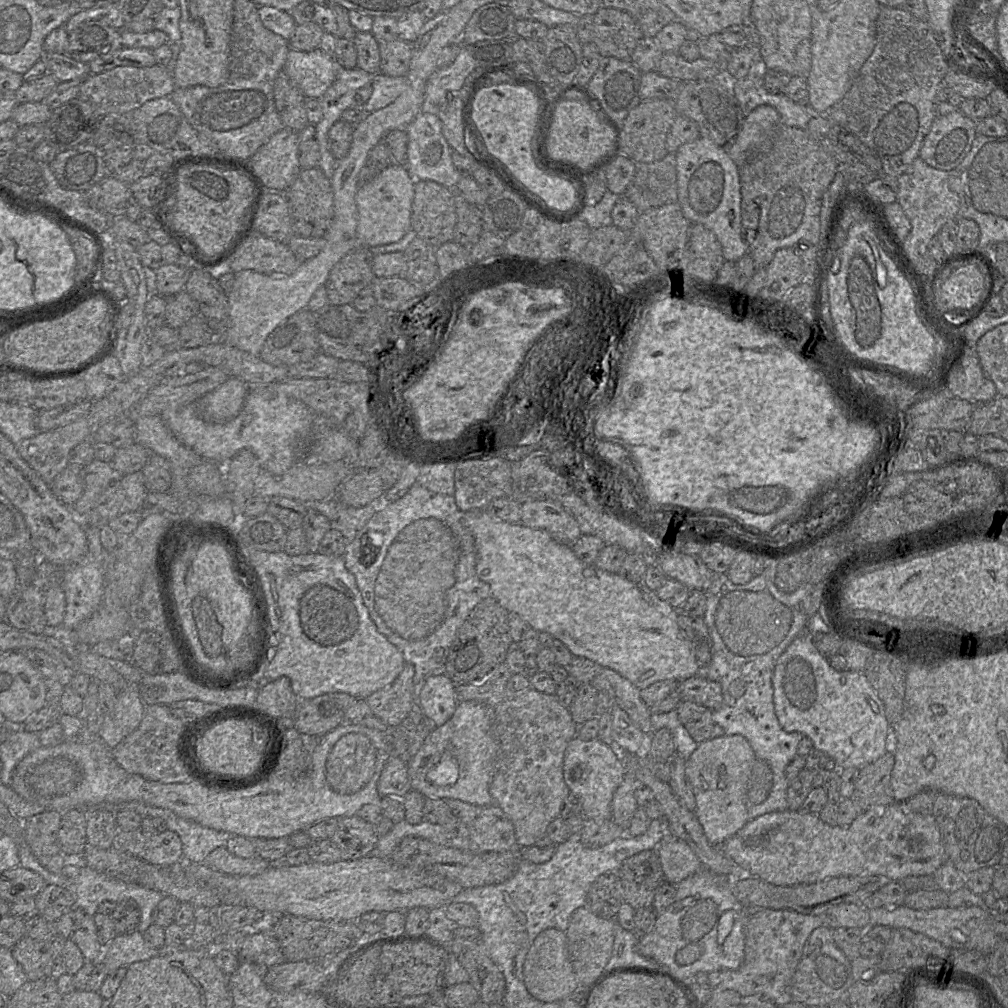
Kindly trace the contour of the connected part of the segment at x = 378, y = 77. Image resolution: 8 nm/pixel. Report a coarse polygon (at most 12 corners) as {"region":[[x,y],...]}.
{"region":[[373,76],[367,113],[391,104],[407,88],[406,76]]}

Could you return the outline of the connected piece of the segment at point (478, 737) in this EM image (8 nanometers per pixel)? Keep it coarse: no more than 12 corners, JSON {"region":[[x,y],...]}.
{"region":[[461,701],[407,763],[425,798],[486,807],[493,708]]}

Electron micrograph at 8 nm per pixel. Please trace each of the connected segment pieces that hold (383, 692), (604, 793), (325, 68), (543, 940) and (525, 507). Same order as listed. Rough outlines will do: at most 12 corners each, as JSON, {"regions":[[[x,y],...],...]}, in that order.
{"regions":[[[414,666],[366,698],[374,715],[397,727],[418,704]],[[575,736],[563,777],[587,819],[611,818],[627,771],[623,755],[600,739]],[[290,48],[283,72],[306,98],[335,81],[337,62],[319,48]],[[565,932],[537,935],[525,957],[531,996],[561,1001],[578,989]],[[554,499],[522,503],[520,523],[545,530],[565,545],[582,535]]]}

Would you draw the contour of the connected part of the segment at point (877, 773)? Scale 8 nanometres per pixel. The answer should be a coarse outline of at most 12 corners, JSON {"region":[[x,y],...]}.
{"region":[[894,753],[859,769],[851,799],[861,811],[896,802]]}

